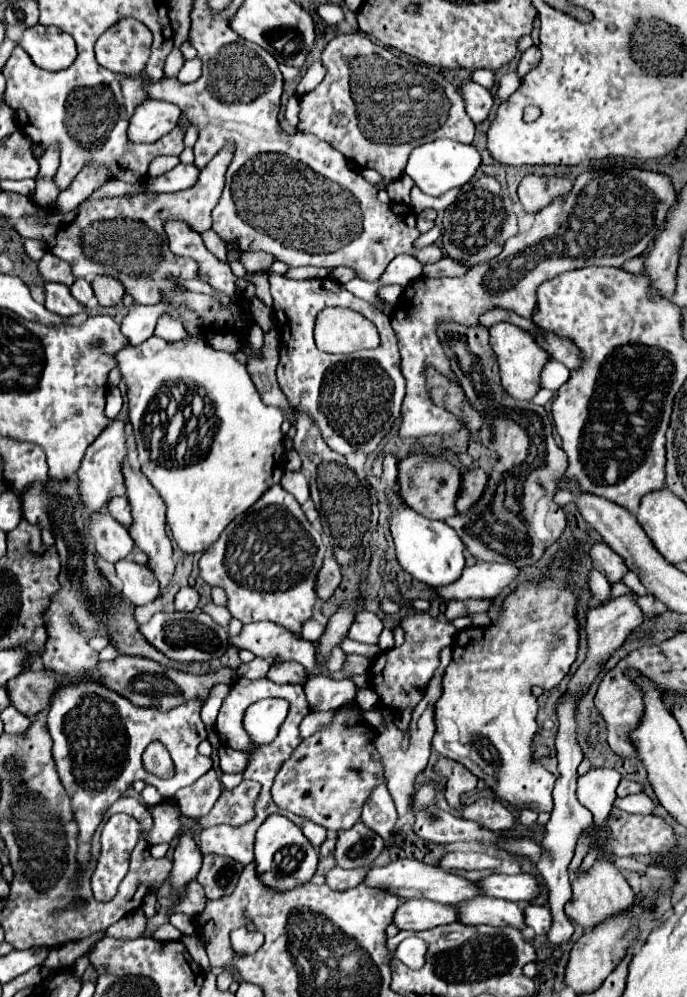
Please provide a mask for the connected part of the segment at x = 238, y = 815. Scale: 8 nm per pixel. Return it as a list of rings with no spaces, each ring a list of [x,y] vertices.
[[[243,781],[235,789],[225,789],[213,809],[203,817],[197,819],[197,823],[205,829],[217,823],[229,823],[229,825],[241,825],[243,821],[249,821],[253,817],[251,805],[255,803],[255,797],[259,795],[259,785],[255,781]]]

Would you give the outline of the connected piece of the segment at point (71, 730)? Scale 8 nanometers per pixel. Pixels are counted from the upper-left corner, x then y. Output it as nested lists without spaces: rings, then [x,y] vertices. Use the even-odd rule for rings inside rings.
[[[57,593],[51,595],[51,601],[43,611],[43,619],[47,629],[47,647],[41,655],[43,667],[59,677],[69,677],[67,685],[55,689],[51,695],[47,729],[53,737],[53,757],[61,783],[73,801],[75,819],[79,823],[79,861],[87,863],[89,841],[101,823],[103,813],[137,779],[157,787],[165,793],[165,798],[172,798],[175,791],[191,785],[211,767],[211,759],[199,755],[197,751],[201,739],[207,737],[205,725],[199,717],[207,699],[195,697],[195,701],[187,701],[169,711],[161,711],[159,707],[137,707],[89,675],[99,663],[99,653],[73,625],[73,615],[59,603]],[[155,739],[169,749],[175,763],[175,777],[171,779],[149,775],[141,765],[143,749]]]

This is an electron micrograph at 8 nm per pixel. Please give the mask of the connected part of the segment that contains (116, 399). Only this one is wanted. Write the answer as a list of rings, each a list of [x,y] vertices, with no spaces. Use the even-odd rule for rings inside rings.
[[[109,387],[109,391],[107,391],[107,407],[105,407],[107,417],[113,421],[117,417],[117,413],[121,411],[121,407],[123,407],[121,391],[117,387]]]

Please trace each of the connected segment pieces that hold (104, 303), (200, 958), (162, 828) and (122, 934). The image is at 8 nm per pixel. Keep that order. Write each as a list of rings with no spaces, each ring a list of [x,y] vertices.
[[[105,275],[95,277],[93,291],[95,291],[95,297],[101,307],[115,307],[117,303],[121,303],[121,299],[125,295],[121,281],[117,281],[113,277],[105,277]]]
[[[197,935],[181,937],[181,941],[185,943],[185,947],[187,947],[189,955],[193,957],[193,961],[195,961],[197,965],[201,965],[205,971],[209,971],[211,965],[209,965],[209,959],[207,959],[207,953],[205,953],[205,945],[203,945],[203,941],[201,941]]]
[[[163,801],[161,805],[153,807],[153,829],[147,833],[147,841],[151,845],[155,843],[169,843],[173,837],[181,833],[181,823],[179,823],[179,807],[173,801]]]
[[[141,909],[129,913],[121,921],[117,921],[113,927],[105,931],[105,937],[113,939],[137,939],[145,932],[145,913]]]

